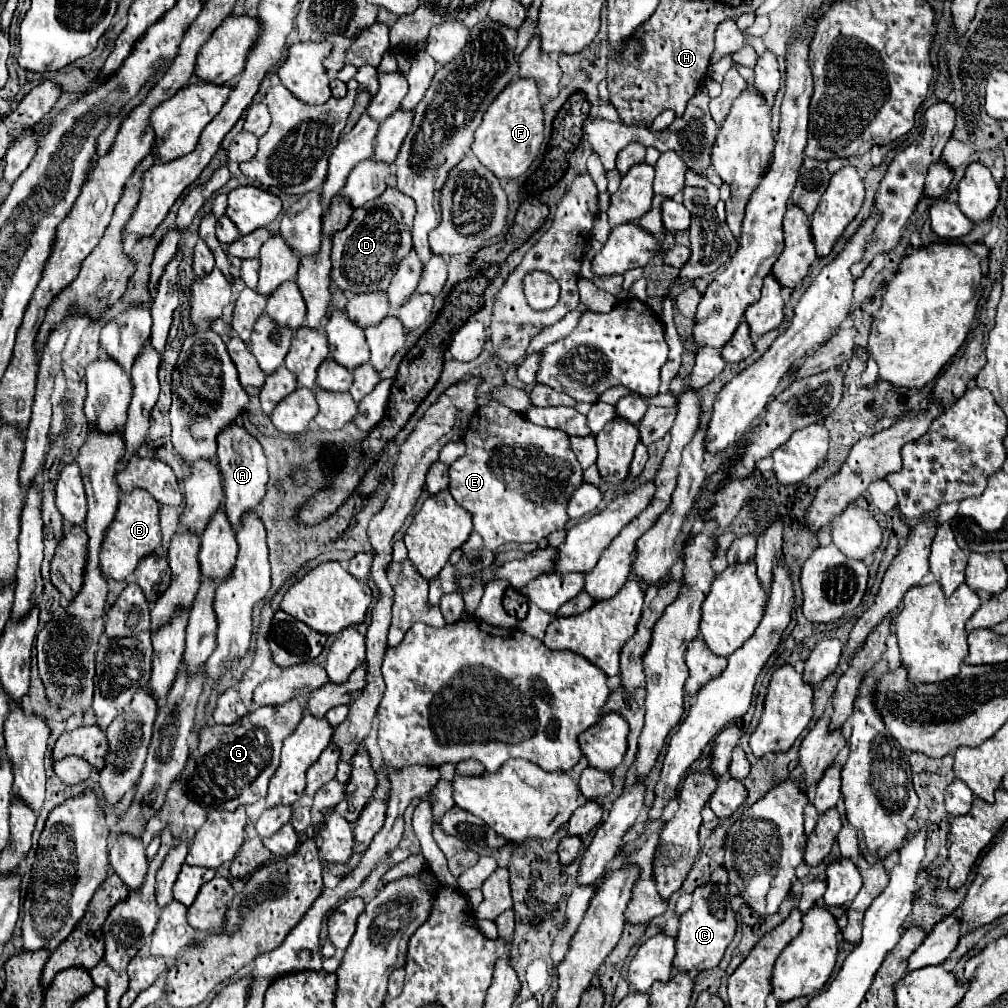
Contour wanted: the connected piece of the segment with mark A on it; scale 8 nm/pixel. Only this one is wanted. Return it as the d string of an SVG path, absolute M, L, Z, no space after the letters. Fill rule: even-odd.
M234 424L234 428L226 428L218 434L218 470L222 474L222 490L224 490L224 512L234 530L242 526L242 516L254 510L266 492L268 468L262 446L250 436L242 426Z

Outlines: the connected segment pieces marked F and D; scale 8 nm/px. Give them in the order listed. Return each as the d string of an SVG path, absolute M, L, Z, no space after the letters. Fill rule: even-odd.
M520 78L510 82L486 110L482 124L476 130L472 152L480 164L484 164L498 180L506 182L522 176L536 160L540 144L544 140L544 112L540 104L540 92L534 80Z
M396 188L374 198L368 206L356 208L350 224L332 238L332 274L334 284L352 294L386 292L394 270L412 252L412 220L416 214L414 200Z

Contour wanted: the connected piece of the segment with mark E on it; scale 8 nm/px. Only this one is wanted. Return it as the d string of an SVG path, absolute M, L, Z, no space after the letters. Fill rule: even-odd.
M490 398L490 402L472 416L464 444L466 454L450 466L448 490L462 508L472 512L474 530L482 536L484 548L498 550L504 542L540 542L550 532L566 526L570 520L568 502L574 490L582 486L584 472L570 448L570 436L564 430L536 426L524 414Z

